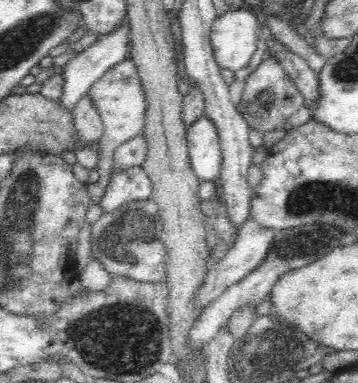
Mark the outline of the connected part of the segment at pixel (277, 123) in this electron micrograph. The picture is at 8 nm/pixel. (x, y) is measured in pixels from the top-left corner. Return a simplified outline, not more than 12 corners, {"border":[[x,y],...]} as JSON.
{"border":[[269,54],[246,78],[239,106],[275,94],[262,116],[244,113],[247,130],[282,128],[306,98]]}

